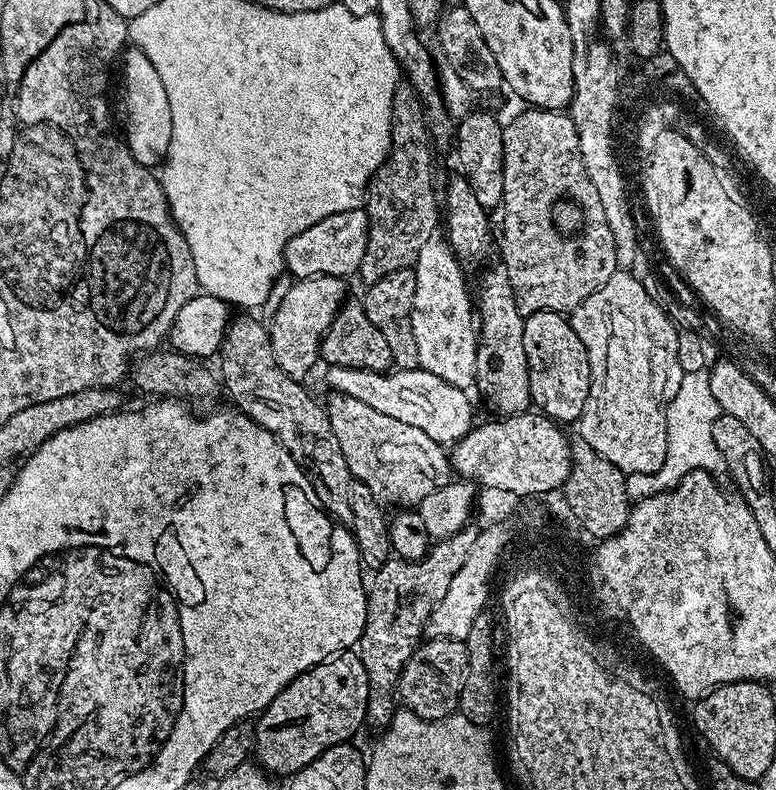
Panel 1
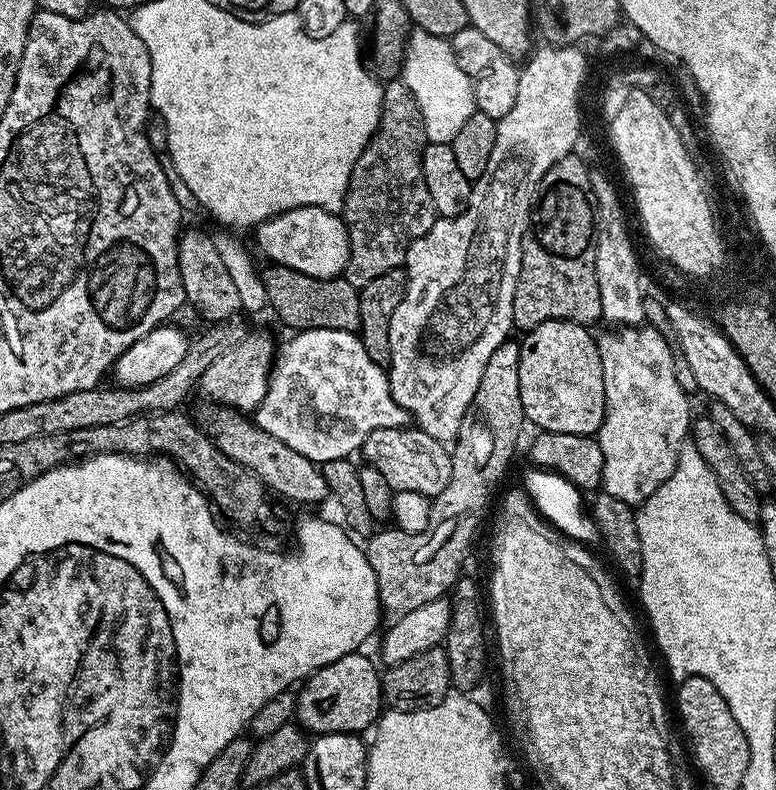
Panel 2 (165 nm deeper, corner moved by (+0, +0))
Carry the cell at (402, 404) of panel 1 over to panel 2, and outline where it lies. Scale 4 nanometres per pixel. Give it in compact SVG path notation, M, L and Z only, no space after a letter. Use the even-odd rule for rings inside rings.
M306 328L293 336L296 337L281 352L279 349L268 378L266 398L262 398L254 413L255 424L266 434L278 442L286 442L286 446L290 446L290 450L298 450L302 458L310 458L323 466L334 458L346 460L353 455L351 452L359 453L374 430L402 428L409 423L408 412L402 410L390 394L387 371L366 354L357 333Z

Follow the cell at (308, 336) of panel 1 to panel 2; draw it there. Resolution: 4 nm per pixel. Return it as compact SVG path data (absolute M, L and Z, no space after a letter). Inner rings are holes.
M253 331L238 346L226 350L210 367L202 374L198 383L198 392L206 399L212 400L217 405L226 408L235 408L237 412L245 414L255 413L256 408L266 398L268 378L274 367L274 348L272 352L272 340L264 332Z

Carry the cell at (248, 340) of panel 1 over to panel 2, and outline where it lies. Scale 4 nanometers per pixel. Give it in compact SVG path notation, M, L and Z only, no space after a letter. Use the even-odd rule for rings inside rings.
M192 228L181 231L176 246L178 254L178 270L182 278L182 286L184 287L184 298L189 305L196 304L196 308L205 316L206 319L212 320L208 322L223 322L233 319L241 311L240 295L238 294L238 286L234 286L234 278L230 278L230 270L226 270L226 262L224 261L223 251L207 236L204 232Z

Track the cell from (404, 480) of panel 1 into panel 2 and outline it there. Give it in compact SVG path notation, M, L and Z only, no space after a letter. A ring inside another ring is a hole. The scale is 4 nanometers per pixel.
M415 426L402 428L383 428L374 430L366 438L362 449L371 467L377 468L390 482L396 492L417 492L429 498L435 498L452 477L452 458L449 449L441 441L430 438L430 434L421 432Z

